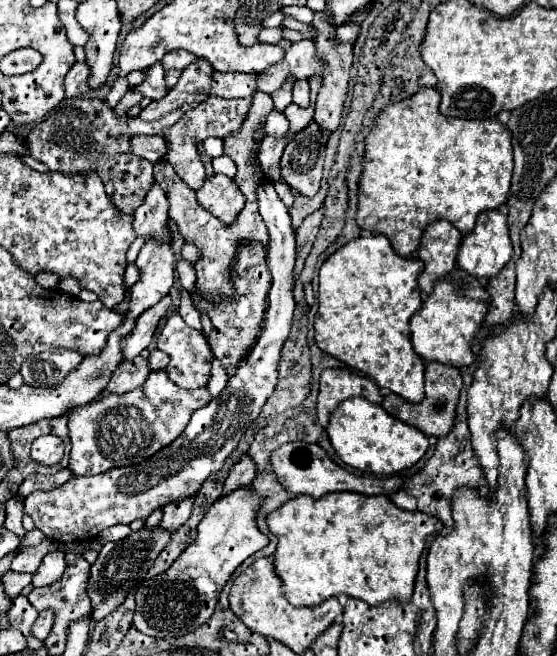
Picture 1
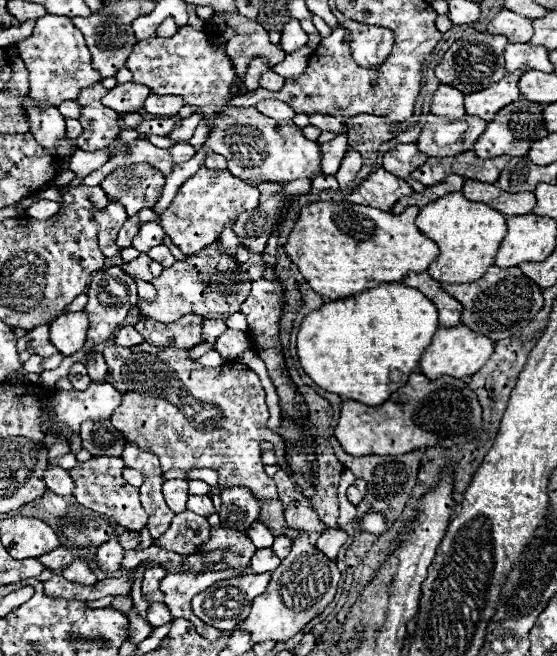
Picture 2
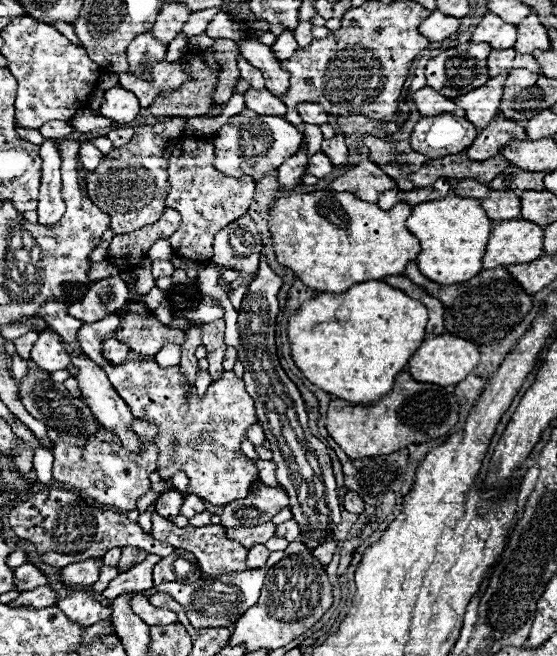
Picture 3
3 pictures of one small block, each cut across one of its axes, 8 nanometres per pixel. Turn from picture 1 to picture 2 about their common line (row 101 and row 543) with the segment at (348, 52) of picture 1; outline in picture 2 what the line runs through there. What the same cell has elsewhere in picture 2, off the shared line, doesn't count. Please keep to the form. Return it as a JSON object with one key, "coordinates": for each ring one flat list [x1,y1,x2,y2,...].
{"coordinates":[[328,528,328,530,324,530,322,536,318,538,316,548,318,548,320,552,324,552,328,558,336,560,336,554,338,554,338,550,346,544,346,540,348,540,348,534,346,534,346,532]]}

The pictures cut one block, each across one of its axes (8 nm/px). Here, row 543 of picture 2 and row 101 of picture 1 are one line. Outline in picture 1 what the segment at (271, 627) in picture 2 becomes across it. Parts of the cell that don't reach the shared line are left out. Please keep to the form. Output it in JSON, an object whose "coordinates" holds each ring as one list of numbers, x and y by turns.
{"coordinates":[[300,80,300,82,294,82,294,88,292,88,292,98,298,106,308,106,310,104,310,98,308,98,308,80]]}

